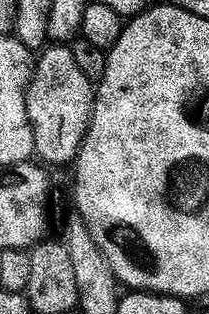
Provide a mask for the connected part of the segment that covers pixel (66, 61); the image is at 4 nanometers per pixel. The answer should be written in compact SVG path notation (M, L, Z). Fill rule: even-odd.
M50 44L37 55L32 66L30 85L26 87L26 119L32 128L34 154L43 163L70 164L77 158L86 129L90 126L95 93L95 83L90 82L84 72L80 72L69 45Z

